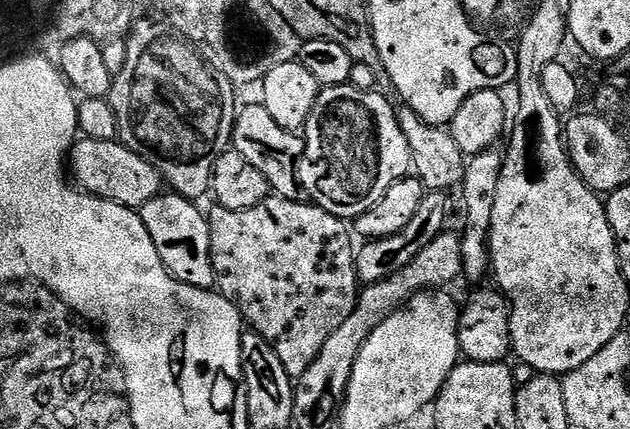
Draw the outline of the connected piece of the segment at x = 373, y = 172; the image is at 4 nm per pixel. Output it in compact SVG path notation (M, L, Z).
M351 85L343 87L326 87L321 90L320 95L314 101L314 109L310 113L310 117L306 121L306 125L302 129L302 138L304 141L304 151L300 154L300 162L296 165L296 173L300 181L301 188L306 192L307 198L316 206L326 209L326 213L334 213L338 218L345 221L355 221L359 215L366 213L366 209L370 209L381 197L386 193L386 189L390 189L390 185L394 185L397 179L405 178L413 170L412 154L410 153L410 145L406 141L406 137L400 128L400 122L396 116L397 108L388 104L386 94L379 90L363 91L354 88Z

